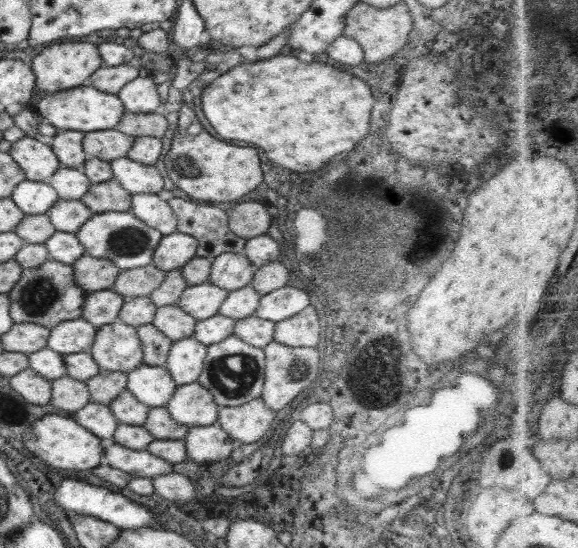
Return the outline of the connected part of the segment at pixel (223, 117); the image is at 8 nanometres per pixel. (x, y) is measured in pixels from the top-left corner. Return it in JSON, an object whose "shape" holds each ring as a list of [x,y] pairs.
{"shape":[[[289,52],[232,67],[204,87],[201,99],[207,121],[223,141],[253,143],[267,153],[269,161],[287,169],[321,169],[331,157],[351,151],[369,133],[369,117],[375,103],[369,85],[355,75],[335,69],[329,61],[299,61]]]}

